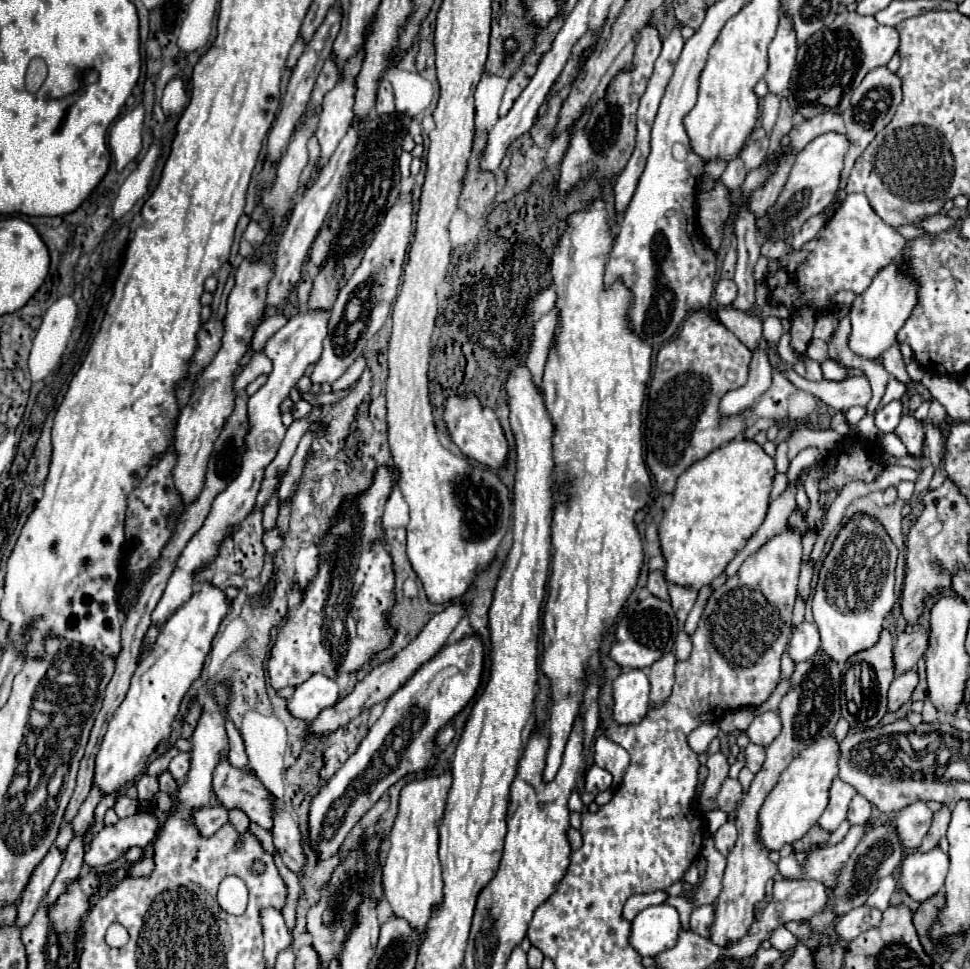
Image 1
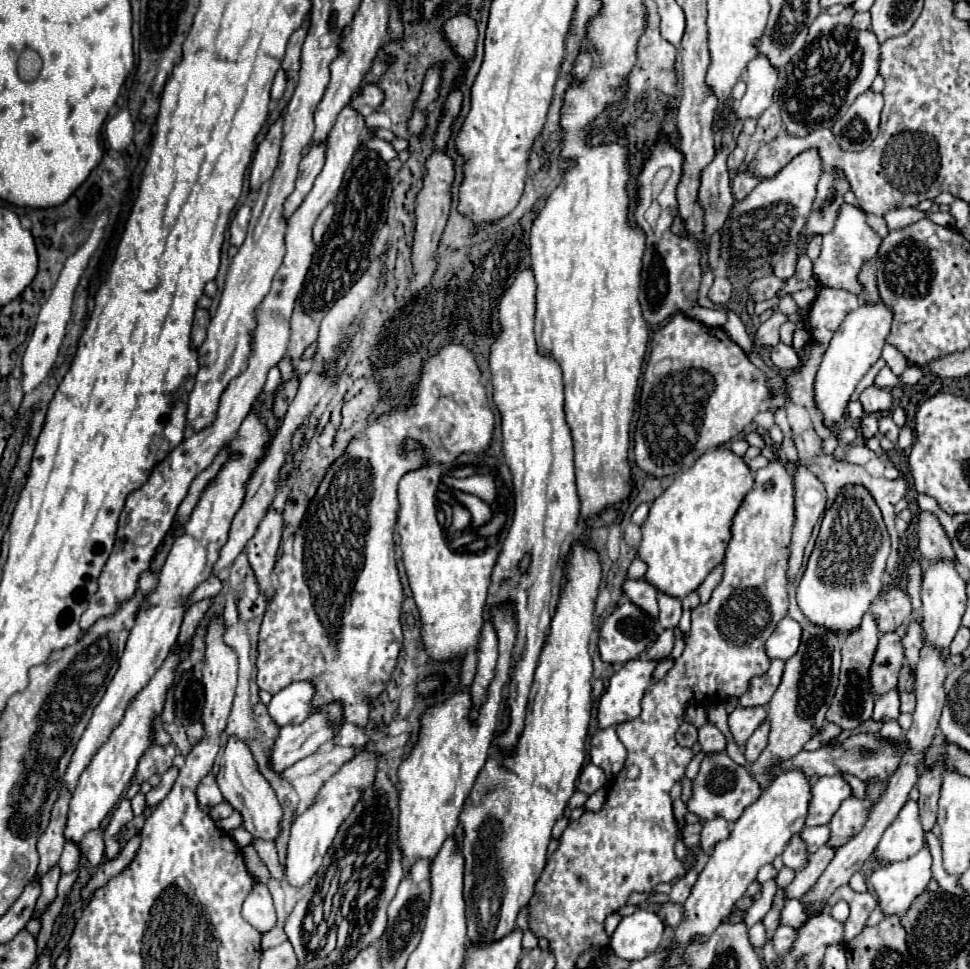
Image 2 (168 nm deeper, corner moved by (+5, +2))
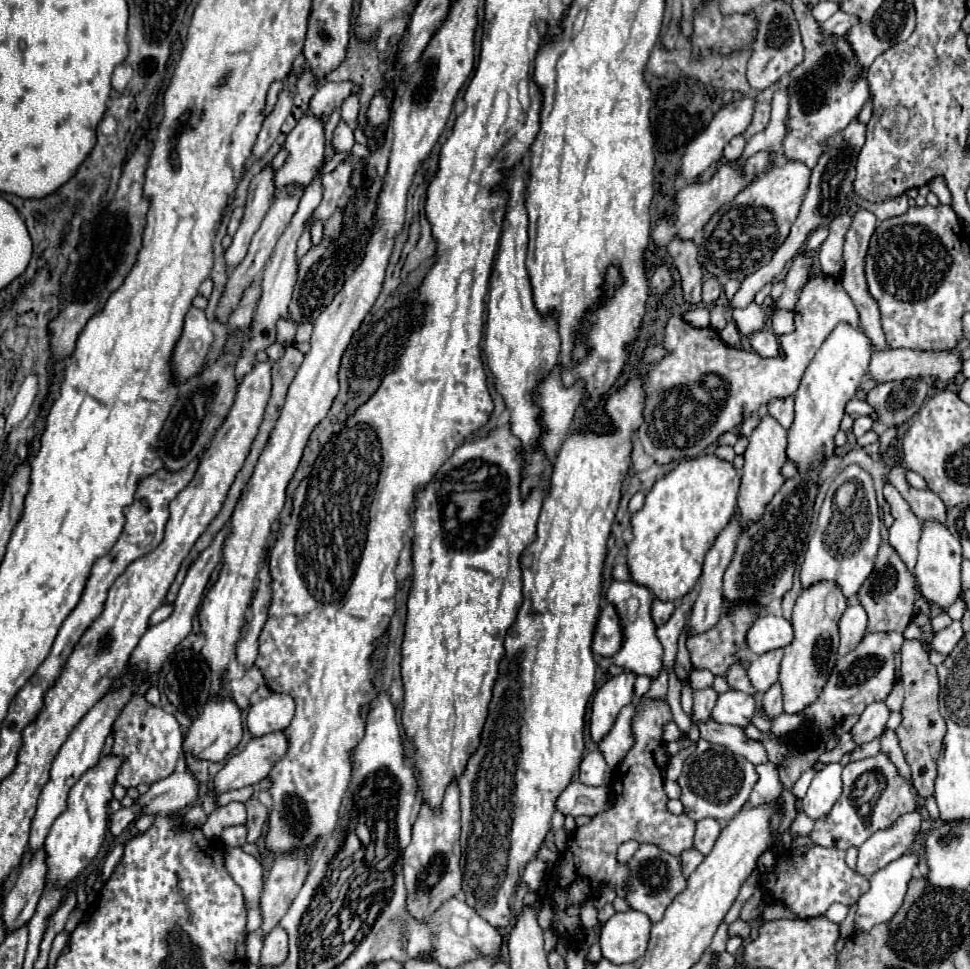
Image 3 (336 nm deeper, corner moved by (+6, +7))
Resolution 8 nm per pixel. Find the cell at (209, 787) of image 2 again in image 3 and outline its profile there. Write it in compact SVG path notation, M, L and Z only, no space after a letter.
M175 770L165 780L159 780L149 786L145 794L141 794L135 802L141 806L143 814L171 814L179 808L185 808L197 798L197 782L191 774Z

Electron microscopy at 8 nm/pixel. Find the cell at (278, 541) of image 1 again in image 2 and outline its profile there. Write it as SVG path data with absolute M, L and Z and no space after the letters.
M268 509L268 513L260 521L254 537L246 545L248 561L250 561L256 577L258 577L258 585L260 585L262 593L268 595L270 599L274 595L270 571L276 563L276 553L278 553L278 547L280 547L282 531L284 531L282 513L276 511L276 509Z

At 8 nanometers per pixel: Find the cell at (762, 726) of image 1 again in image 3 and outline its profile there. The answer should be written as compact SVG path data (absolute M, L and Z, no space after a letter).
M727 690L719 694L715 708L711 710L711 718L719 724L733 724L745 728L755 714L755 698L741 690Z

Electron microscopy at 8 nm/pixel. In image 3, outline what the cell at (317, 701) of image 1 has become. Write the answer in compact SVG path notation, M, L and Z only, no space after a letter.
M271 694L269 698L257 700L247 714L247 730L253 738L285 730L295 714L295 702L289 694Z

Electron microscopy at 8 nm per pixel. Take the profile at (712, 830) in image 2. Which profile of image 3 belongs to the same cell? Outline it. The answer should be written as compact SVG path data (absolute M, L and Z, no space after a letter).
M703 818L697 822L697 828L695 828L695 842L693 846L701 852L701 854L709 854L717 836L721 832L721 826L717 820L713 818Z

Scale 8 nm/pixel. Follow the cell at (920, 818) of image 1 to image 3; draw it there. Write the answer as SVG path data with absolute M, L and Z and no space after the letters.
M909 812L897 818L897 822L889 830L879 830L877 834L873 834L859 846L855 872L869 878L877 870L885 868L889 862L901 858L911 848L915 836L919 834L919 828L919 812Z

